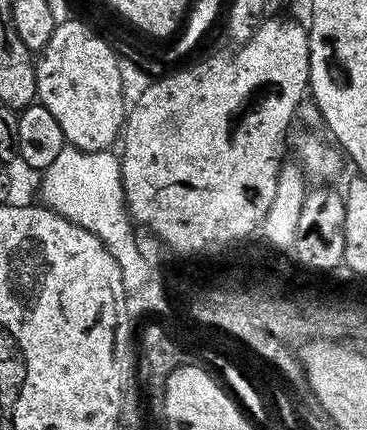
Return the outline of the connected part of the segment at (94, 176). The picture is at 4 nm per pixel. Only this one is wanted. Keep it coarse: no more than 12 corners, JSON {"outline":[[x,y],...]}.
{"outline":[[66,147],[44,207],[104,241],[132,296],[154,281],[111,150]]}

